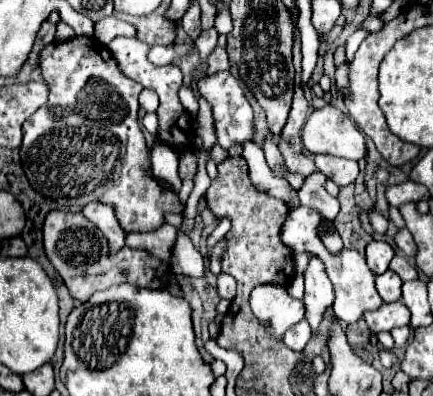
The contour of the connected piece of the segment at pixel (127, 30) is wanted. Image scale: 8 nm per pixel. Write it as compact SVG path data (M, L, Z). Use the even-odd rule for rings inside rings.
M108 16L108 18L98 20L94 38L96 40L102 40L102 44L110 44L110 40L114 40L118 36L134 36L134 34L136 34L134 26L122 22L122 20L114 18L114 16Z

